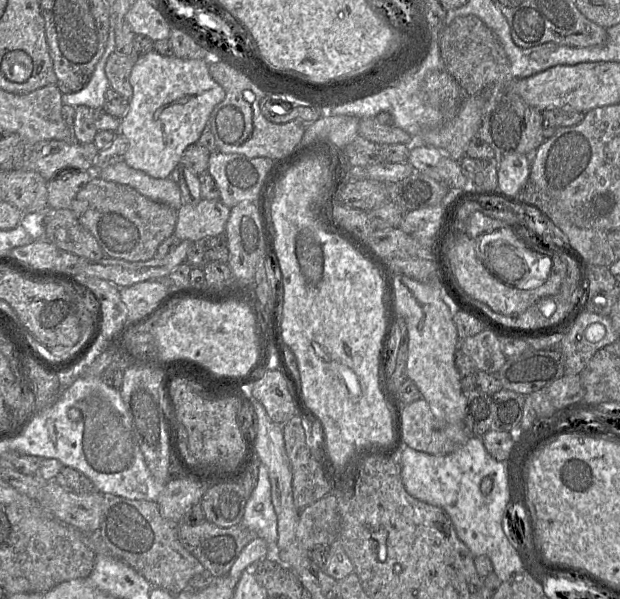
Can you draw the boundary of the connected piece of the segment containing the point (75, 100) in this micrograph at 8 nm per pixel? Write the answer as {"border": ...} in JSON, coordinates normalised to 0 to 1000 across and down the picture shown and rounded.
{"border":[[[176,50],[176,63],[171,82],[156,105],[150,125],[142,140],[127,154],[102,157],[100,170],[103,175],[140,177],[148,184],[161,184],[169,170],[169,159],[176,149],[169,112],[176,93],[185,87],[184,55]]]}

